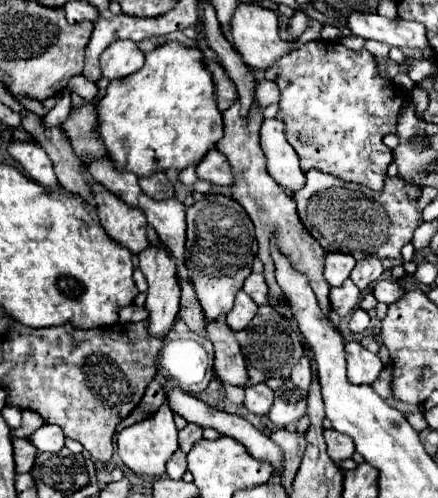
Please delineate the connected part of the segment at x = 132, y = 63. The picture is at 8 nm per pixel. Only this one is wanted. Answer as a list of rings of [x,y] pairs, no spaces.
[[[114,40],[100,56],[102,76],[108,80],[124,78],[144,66],[144,52],[132,40]]]

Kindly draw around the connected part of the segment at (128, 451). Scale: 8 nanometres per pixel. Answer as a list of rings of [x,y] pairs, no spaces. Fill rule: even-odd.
[[[162,404],[156,414],[152,414],[142,422],[132,424],[130,428],[124,428],[118,434],[118,454],[122,462],[132,472],[142,476],[164,476],[166,460],[172,456],[176,448],[178,448],[178,430],[174,426],[174,414],[168,408],[168,404]]]

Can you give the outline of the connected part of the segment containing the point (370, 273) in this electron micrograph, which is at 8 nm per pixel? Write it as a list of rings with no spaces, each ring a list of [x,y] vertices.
[[[360,260],[356,264],[356,268],[352,270],[350,274],[350,280],[360,288],[360,290],[366,290],[370,284],[378,282],[378,278],[382,276],[384,268],[382,268],[382,262],[380,260]]]

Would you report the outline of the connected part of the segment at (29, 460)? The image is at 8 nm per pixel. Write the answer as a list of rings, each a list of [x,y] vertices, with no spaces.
[[[12,438],[12,444],[14,444],[14,462],[16,462],[16,472],[22,474],[22,472],[30,472],[32,464],[34,464],[34,458],[36,458],[36,448],[28,442],[28,440],[22,440],[22,438]]]

